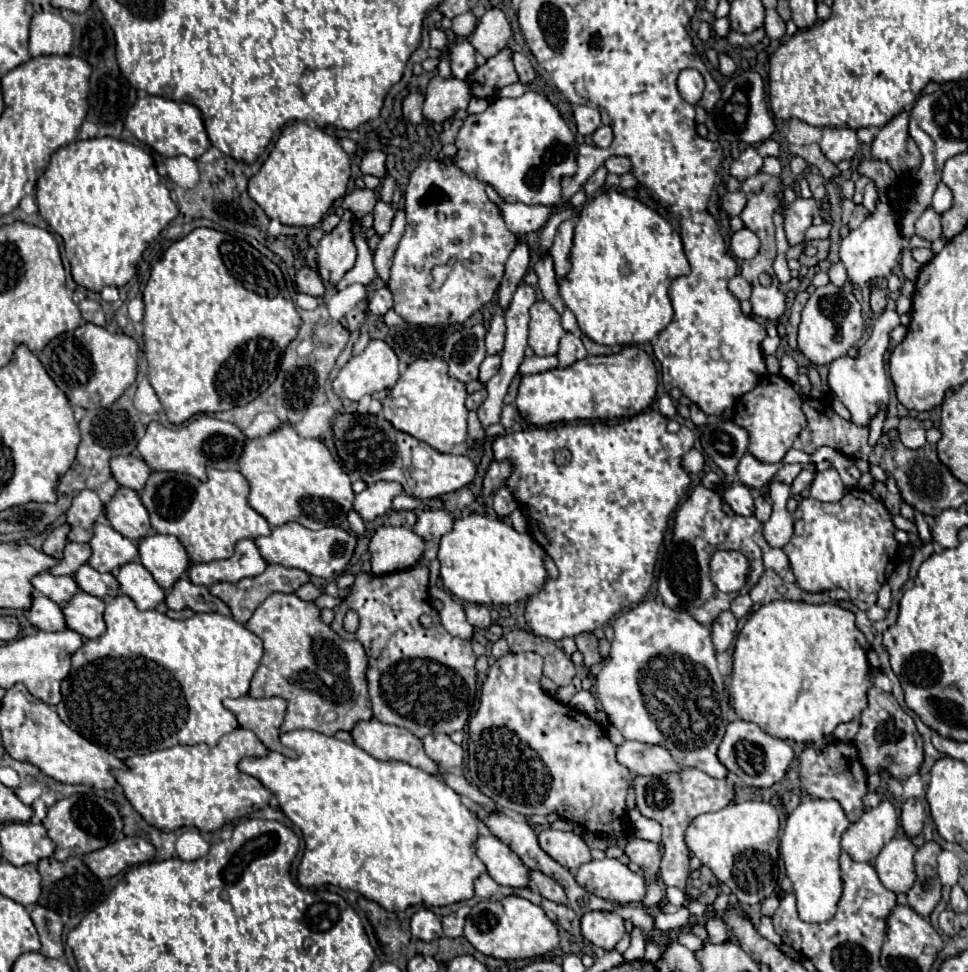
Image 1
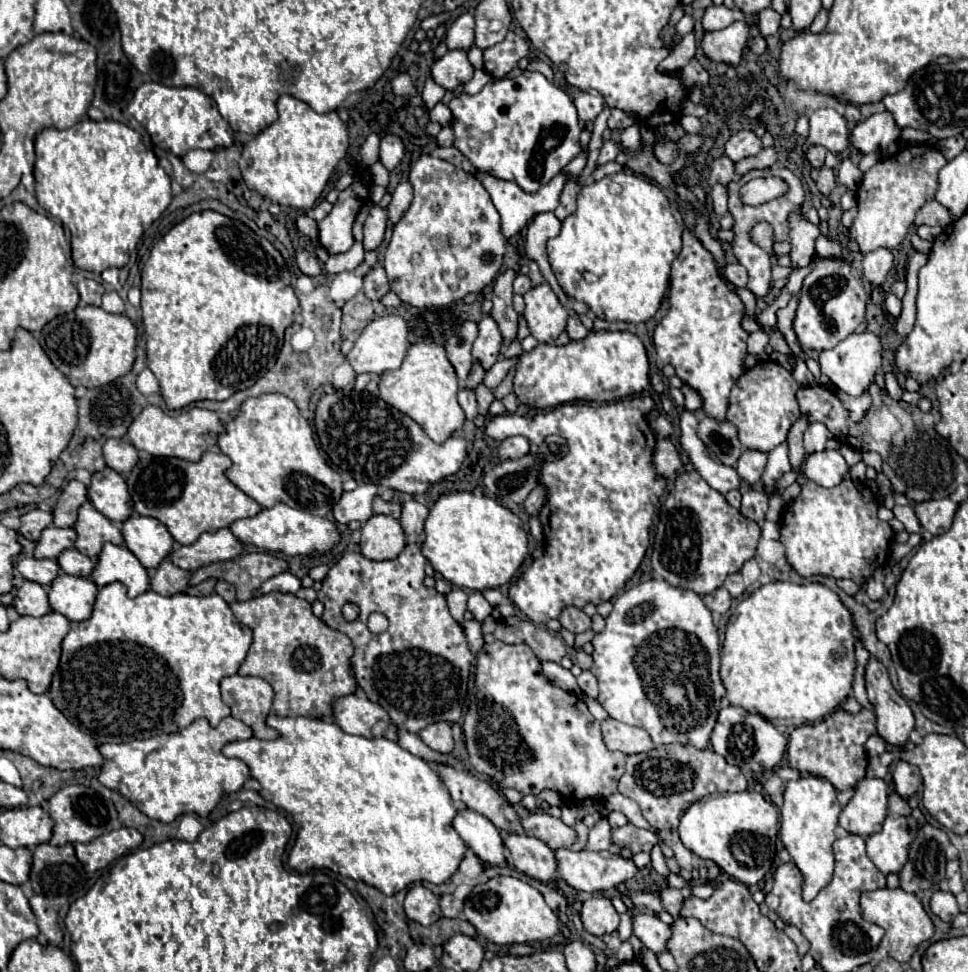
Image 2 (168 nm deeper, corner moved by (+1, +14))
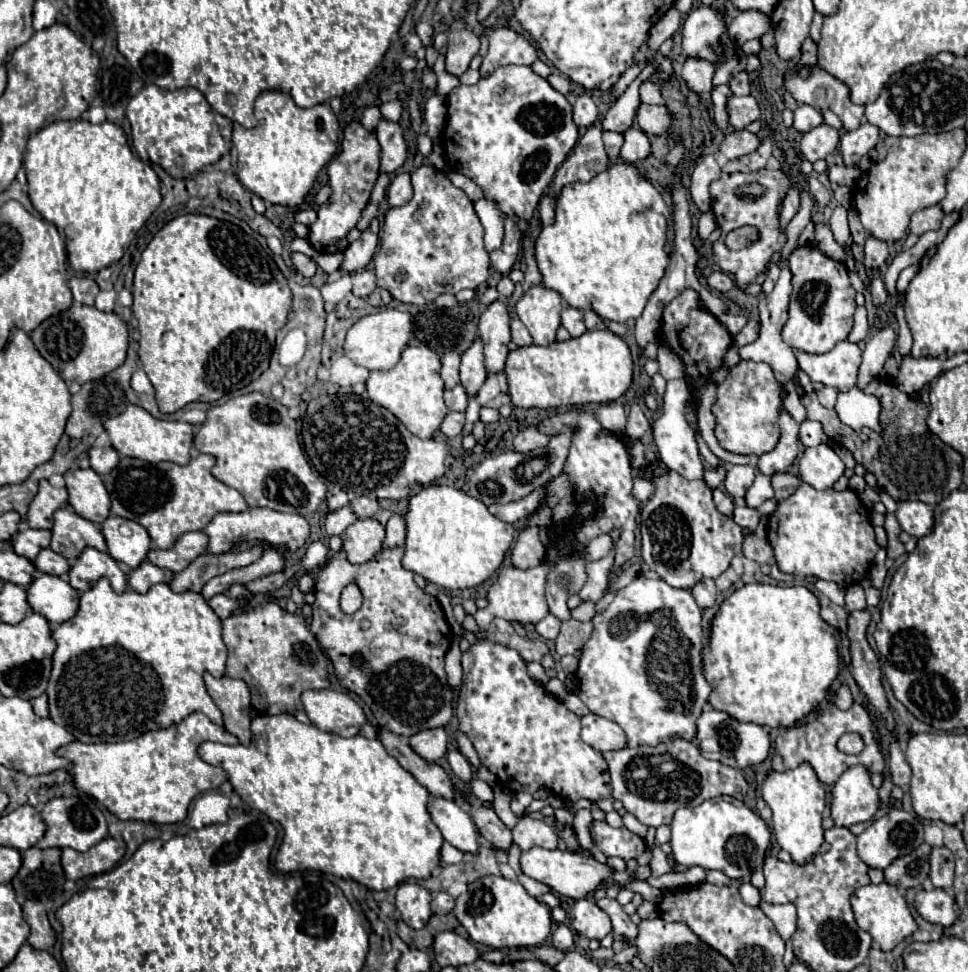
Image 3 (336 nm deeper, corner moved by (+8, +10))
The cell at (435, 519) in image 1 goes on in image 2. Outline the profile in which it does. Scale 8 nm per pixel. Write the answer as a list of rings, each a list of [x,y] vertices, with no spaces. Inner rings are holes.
[[[409,500],[403,504],[403,512],[401,512],[401,526],[407,534],[407,540],[409,542],[415,542],[419,534],[423,534],[423,526],[425,526],[425,520],[427,520],[427,514],[429,514],[429,508],[417,500]]]

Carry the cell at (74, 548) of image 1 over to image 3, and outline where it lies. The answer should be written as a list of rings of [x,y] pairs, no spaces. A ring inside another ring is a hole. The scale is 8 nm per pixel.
[[[24,528],[12,538],[12,550],[28,560],[32,560],[40,550],[48,548],[48,542],[52,538],[50,530],[32,530]]]

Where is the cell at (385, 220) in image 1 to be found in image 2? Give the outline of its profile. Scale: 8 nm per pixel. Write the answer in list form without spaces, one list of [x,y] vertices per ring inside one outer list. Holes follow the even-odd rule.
[[[371,186],[371,200],[373,200],[373,208],[363,224],[363,232],[365,232],[365,238],[363,238],[363,246],[365,250],[375,250],[383,236],[385,236],[385,228],[387,228],[387,210],[381,206],[381,198],[385,194],[385,188],[383,186]]]

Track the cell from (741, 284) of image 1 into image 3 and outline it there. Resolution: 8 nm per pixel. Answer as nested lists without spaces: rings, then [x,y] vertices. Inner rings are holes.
[[[712,272],[706,282],[708,282],[708,286],[710,286],[712,290],[722,292],[722,294],[726,294],[726,292],[730,292],[730,290],[734,288],[734,282],[732,282],[730,276],[724,274],[724,272]]]

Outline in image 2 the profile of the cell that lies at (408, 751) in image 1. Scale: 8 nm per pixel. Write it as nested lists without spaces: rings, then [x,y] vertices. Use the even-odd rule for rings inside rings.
[[[349,694],[335,700],[335,720],[347,734],[363,736],[363,738],[389,738],[399,740],[397,724],[389,718],[383,706],[373,704],[361,694]]]

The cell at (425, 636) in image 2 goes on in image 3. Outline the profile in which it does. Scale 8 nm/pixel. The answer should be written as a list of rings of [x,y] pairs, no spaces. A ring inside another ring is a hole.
[[[382,548],[372,560],[364,564],[350,564],[344,554],[334,556],[320,572],[316,580],[316,602],[312,606],[312,624],[310,632],[316,636],[320,646],[326,650],[330,662],[334,664],[336,676],[340,684],[352,692],[356,692],[372,710],[380,726],[392,730],[400,736],[412,736],[426,728],[446,726],[452,718],[452,690],[446,682],[444,672],[444,656],[450,648],[452,628],[444,618],[442,606],[436,598],[426,594],[416,586],[414,574],[404,570],[400,560],[404,556],[402,548]],[[350,582],[358,582],[360,592],[364,596],[362,608],[348,616],[340,610],[340,592]]]

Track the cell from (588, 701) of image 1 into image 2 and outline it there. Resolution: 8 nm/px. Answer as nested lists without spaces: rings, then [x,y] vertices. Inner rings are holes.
[[[545,662],[545,664],[543,664],[543,674],[545,674],[545,678],[547,678],[551,684],[555,684],[555,686],[559,686],[559,688],[563,688],[563,690],[569,690],[571,694],[583,696],[581,688],[579,688],[579,684],[577,684],[577,678],[571,674],[571,670],[565,670],[563,666],[557,666],[557,664],[553,664],[553,662]]]

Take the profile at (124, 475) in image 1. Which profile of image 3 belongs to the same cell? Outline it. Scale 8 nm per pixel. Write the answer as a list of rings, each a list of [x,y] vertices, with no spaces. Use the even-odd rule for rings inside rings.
[[[92,446],[88,450],[88,458],[90,458],[90,468],[96,474],[108,474],[108,470],[112,470],[112,466],[116,466],[118,462],[118,454],[116,450],[112,450],[112,446],[106,446],[106,448]]]

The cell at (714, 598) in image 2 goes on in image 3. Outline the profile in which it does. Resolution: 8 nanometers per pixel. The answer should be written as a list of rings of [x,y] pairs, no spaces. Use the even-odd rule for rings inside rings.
[[[704,578],[698,584],[694,584],[690,592],[692,592],[692,596],[694,596],[694,600],[700,608],[710,608],[716,602],[716,596],[718,596],[716,584],[710,578]]]

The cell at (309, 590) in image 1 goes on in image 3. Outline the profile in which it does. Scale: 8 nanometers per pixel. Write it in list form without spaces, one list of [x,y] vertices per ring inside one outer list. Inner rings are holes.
[[[216,594],[216,596],[212,596],[212,598],[208,600],[208,606],[224,620],[224,618],[228,618],[234,610],[240,608],[240,602],[238,602],[238,600],[232,600],[232,598],[224,596],[224,594]]]

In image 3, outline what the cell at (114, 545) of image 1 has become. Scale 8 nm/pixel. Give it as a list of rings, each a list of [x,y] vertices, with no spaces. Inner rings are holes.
[[[62,506],[54,512],[52,526],[52,550],[62,554],[70,564],[76,562],[80,550],[92,546],[106,552],[106,542],[100,528],[94,522],[80,518],[72,506]]]

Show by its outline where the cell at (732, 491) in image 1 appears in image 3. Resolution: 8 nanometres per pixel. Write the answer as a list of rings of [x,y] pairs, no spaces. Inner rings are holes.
[[[668,380],[666,392],[662,396],[662,404],[656,410],[656,418],[652,424],[652,434],[654,434],[654,444],[658,450],[660,460],[668,466],[668,470],[678,472],[680,476],[688,480],[702,480],[702,458],[698,454],[698,444],[694,438],[694,430],[686,422],[686,400],[688,400],[688,386],[684,380]]]

